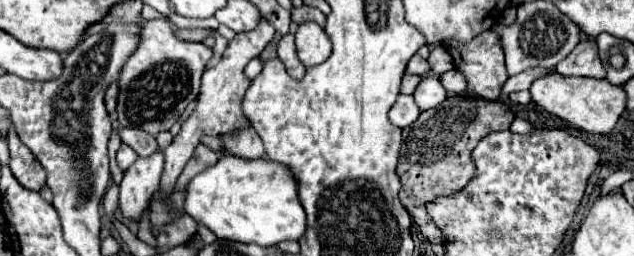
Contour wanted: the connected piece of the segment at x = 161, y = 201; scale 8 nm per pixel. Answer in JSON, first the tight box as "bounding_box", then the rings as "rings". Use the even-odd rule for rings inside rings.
{"bounding_box":[150,21,274,235],"rings":[[[262,21],[254,31],[236,33],[236,37],[228,43],[220,63],[216,67],[204,71],[204,75],[202,75],[202,89],[200,89],[200,95],[198,95],[196,109],[186,119],[186,123],[182,125],[180,133],[174,137],[172,145],[162,151],[164,153],[164,173],[162,173],[160,193],[158,193],[158,197],[154,197],[154,201],[150,205],[152,235],[156,235],[156,231],[160,231],[160,227],[164,227],[164,223],[172,223],[172,219],[180,217],[180,211],[168,199],[174,193],[174,185],[176,185],[184,165],[192,157],[196,145],[200,143],[200,139],[204,135],[220,137],[220,135],[236,133],[236,131],[240,131],[244,127],[250,127],[250,123],[248,123],[248,119],[246,119],[246,115],[242,111],[242,99],[244,99],[244,93],[250,87],[250,79],[244,75],[244,67],[248,65],[250,59],[258,57],[272,39],[274,39],[274,27],[270,23],[266,23],[266,21]]]}

